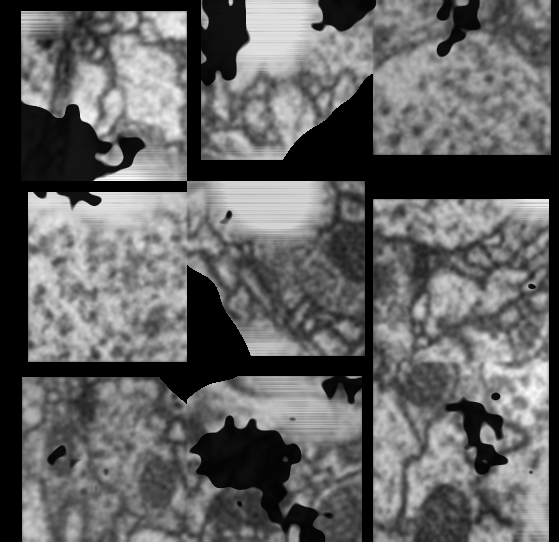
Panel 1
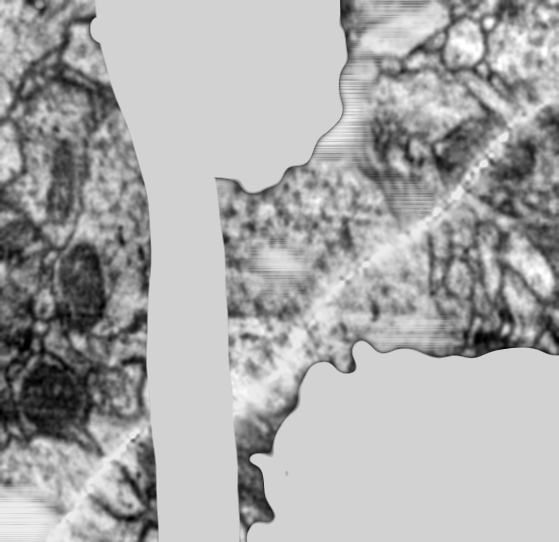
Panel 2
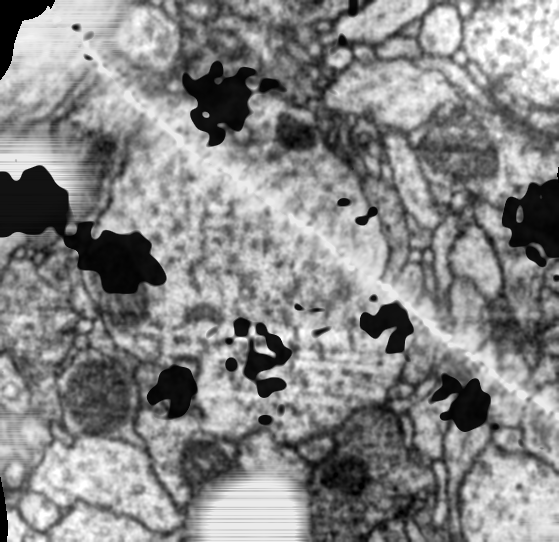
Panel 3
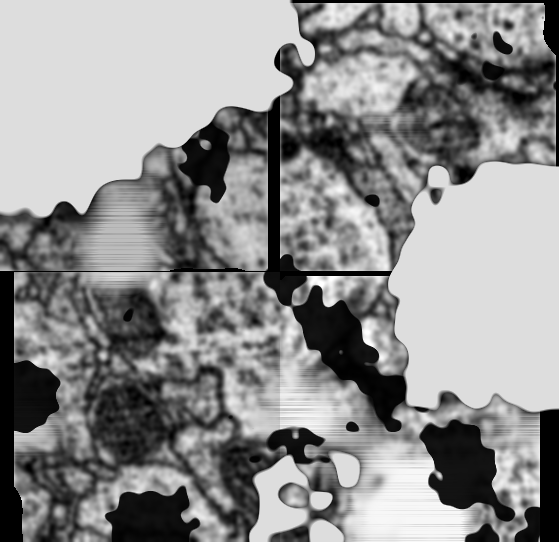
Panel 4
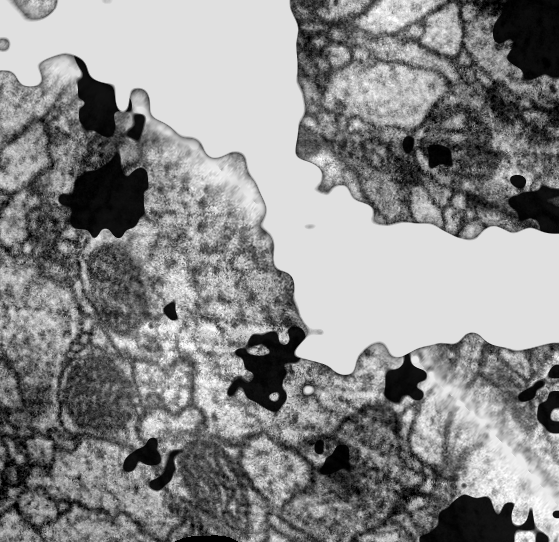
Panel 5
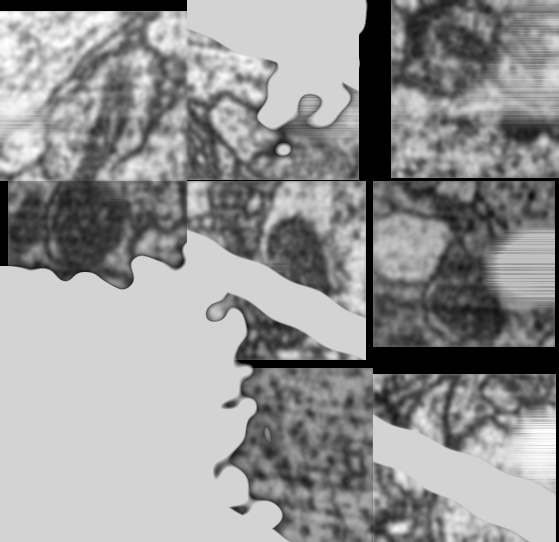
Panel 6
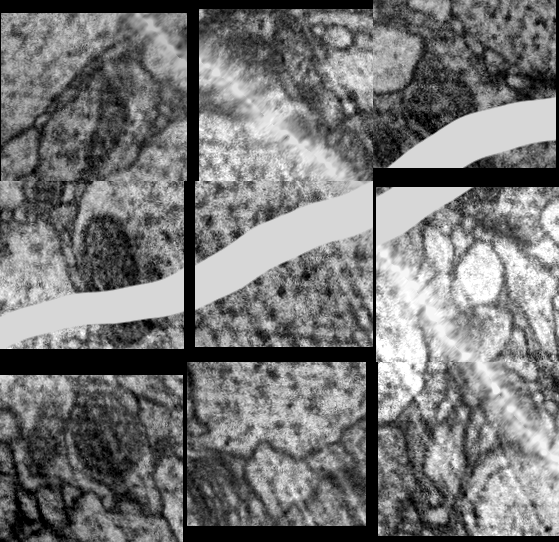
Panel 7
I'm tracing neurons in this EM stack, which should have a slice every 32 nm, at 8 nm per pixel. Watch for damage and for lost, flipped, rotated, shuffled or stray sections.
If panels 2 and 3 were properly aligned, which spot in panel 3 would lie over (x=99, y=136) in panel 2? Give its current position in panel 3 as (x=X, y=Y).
(x=147, y=130)

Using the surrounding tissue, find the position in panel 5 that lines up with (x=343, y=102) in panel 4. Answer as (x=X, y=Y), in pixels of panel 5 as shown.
(x=370, y=109)

